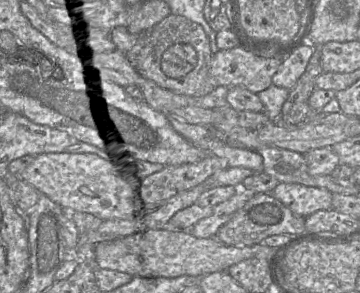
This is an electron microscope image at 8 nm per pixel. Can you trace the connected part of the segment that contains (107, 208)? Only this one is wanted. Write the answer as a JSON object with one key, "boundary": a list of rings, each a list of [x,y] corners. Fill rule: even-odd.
{"boundary":[[[45,153],[32,156],[21,170],[19,178],[67,212],[90,213],[102,221],[131,219],[142,208],[138,197],[138,178],[124,166],[93,153]]]}

